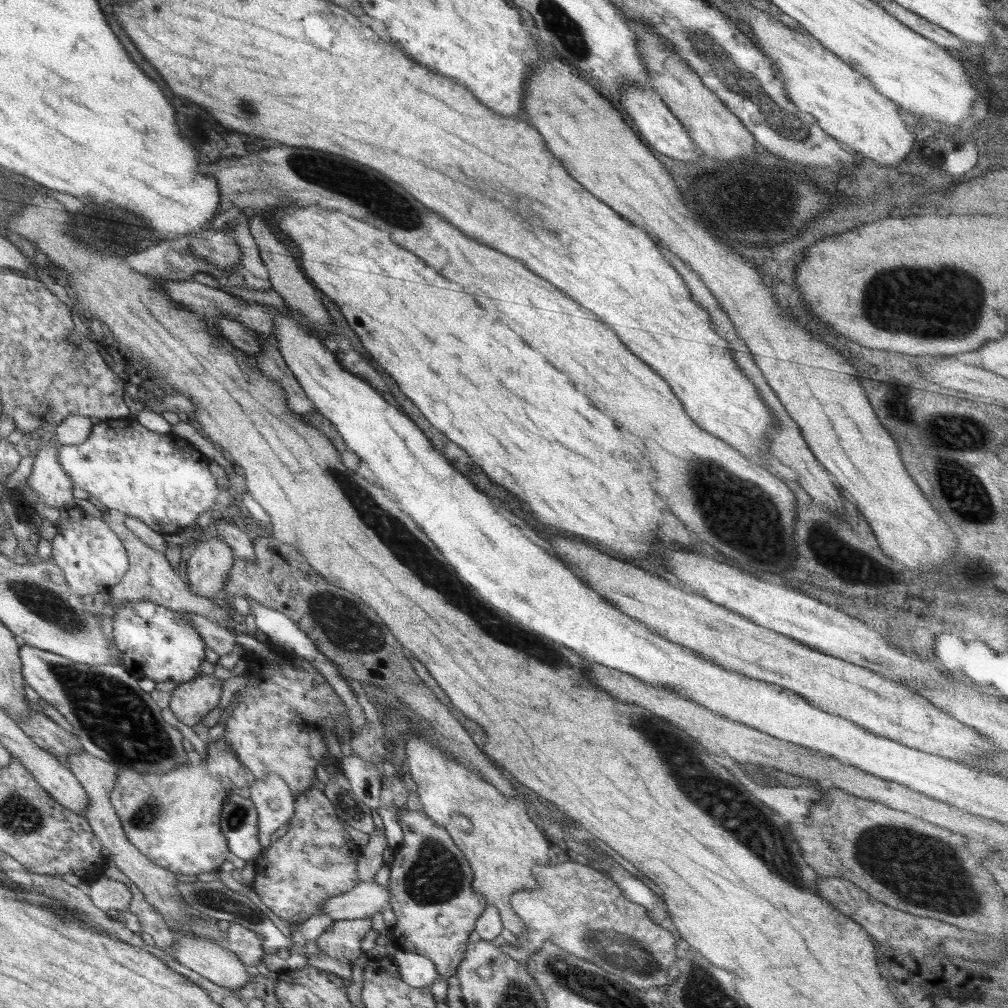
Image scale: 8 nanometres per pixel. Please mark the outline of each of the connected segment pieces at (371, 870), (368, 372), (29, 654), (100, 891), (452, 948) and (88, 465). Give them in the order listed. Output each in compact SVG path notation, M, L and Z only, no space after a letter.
M374 829L370 834L368 844L364 846L361 860L357 862L357 876L360 881L370 882L375 874L384 866L383 854L388 846L385 830Z
M356 349L348 350L348 352L338 351L334 353L336 354L338 364L342 364L342 368L350 370L354 376L358 376L365 383L368 383L373 390L388 398L390 390L386 386L385 378L374 369L374 366L367 359L362 357L362 354L358 353Z
M26 644L22 645L21 657L27 685L66 718L84 750L112 764L117 771L166 773L172 771L176 765L186 765L190 762L188 752L182 746L182 734L174 726L164 722L162 709L154 704L149 694L140 689L138 678L122 664L88 666L68 660L58 653Z
M103 876L98 881L86 887L88 896L97 908L102 911L114 909L116 911L128 911L130 898L133 897L131 889L118 880L111 880Z
M395 806L402 828L402 842L395 848L387 887L390 908L397 924L389 929L395 949L414 952L436 965L438 976L454 976L467 952L468 935L474 930L487 903L480 892L472 889L474 872L468 859L448 831L434 823L423 809Z
M123 417L120 419L104 419L99 424L96 424L92 428L91 436L84 440L82 444L59 444L58 447L59 461L61 462L62 468L66 470L69 477L73 479L74 486L83 488L90 494L90 496L97 497L97 499L104 504L108 509L114 508L114 510L119 510L124 512L128 517L136 517L142 520L144 524L147 524L152 530L157 531L162 536L175 534L180 530L180 527L190 525L198 516L203 515L207 510L214 510L216 515L222 515L225 517L232 517L236 511L233 506L233 499L230 496L229 490L220 489L216 485L216 480L214 476L210 473L211 460L202 455L198 449L190 444L183 446L178 441L174 441L173 434L157 434L156 432L151 432L141 426L137 420L133 417Z

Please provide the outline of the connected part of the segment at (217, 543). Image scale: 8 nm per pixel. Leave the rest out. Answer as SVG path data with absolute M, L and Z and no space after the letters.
M213 529L203 534L195 548L187 562L188 589L211 599L226 588L228 573L236 557L230 546L217 538Z

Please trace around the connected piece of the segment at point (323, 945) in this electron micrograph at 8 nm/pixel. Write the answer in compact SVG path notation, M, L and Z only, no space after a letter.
M370 919L338 920L315 941L325 956L356 962L364 956L362 942L369 936Z

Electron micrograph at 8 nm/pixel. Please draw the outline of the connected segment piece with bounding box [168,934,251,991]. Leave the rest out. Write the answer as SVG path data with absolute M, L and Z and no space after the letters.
M184 935L168 949L170 956L184 966L230 990L238 991L251 980L244 963L223 944Z

